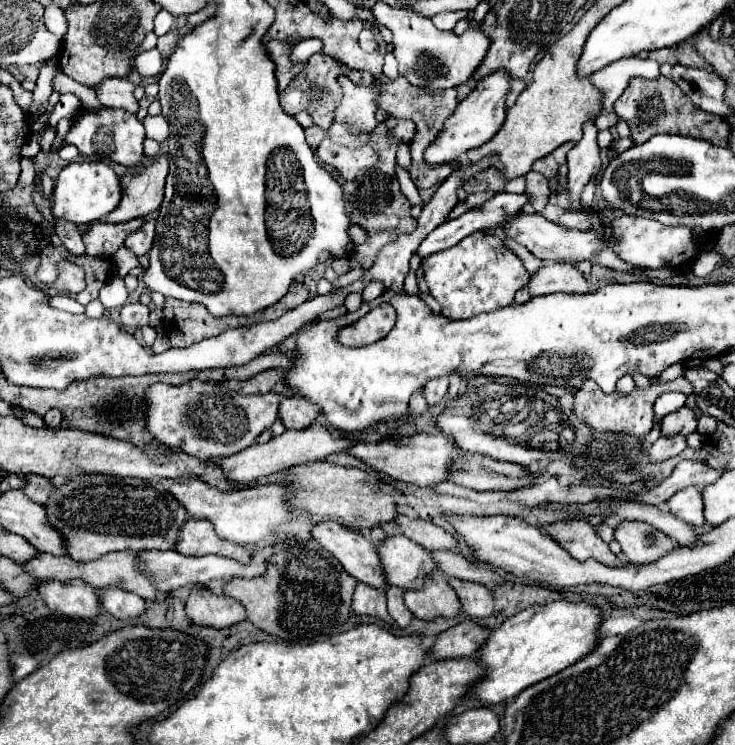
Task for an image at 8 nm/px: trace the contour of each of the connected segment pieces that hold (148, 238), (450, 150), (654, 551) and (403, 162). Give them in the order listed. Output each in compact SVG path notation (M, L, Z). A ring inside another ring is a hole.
M148 217L138 231L134 231L134 233L130 233L126 237L126 243L124 245L128 249L132 249L138 257L144 255L144 253L148 253L150 247L152 247L152 239L154 239L154 225L156 225L156 221Z
M498 69L496 73L482 77L482 81L478 81L474 91L464 101L460 101L456 111L444 121L444 129L440 131L436 141L424 153L426 163L430 163L430 165L438 165L438 163L446 163L446 161L452 163L456 157L464 159L466 151L484 145L504 123L506 95L510 91L510 81L512 81L512 77L504 69Z
M616 521L614 539L620 543L622 553L634 565L658 561L658 557L674 549L674 543L668 535L642 521Z
M401 144L398 148L396 155L396 162L401 167L404 167L408 171L411 167L411 155L409 146L407 144Z

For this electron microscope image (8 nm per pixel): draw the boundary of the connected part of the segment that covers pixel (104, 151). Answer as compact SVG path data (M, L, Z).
M80 109L74 115L72 127L68 131L68 135L64 137L64 143L74 143L78 147L78 151L88 157L88 155L96 155L100 159L108 157L114 163L126 165L126 167L136 167L140 165L142 157L144 157L144 125L136 119L136 115L124 111L124 109Z

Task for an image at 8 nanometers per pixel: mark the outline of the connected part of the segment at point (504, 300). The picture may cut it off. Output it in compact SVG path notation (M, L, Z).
M484 231L464 237L446 251L424 257L422 267L430 295L440 303L442 315L448 319L470 319L506 307L514 303L514 293L530 281L530 273L522 261L504 247L502 239Z

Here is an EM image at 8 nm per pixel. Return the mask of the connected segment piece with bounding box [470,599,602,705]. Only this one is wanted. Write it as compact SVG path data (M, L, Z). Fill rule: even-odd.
M562 599L548 605L532 605L516 613L512 619L496 627L484 649L480 649L478 661L484 663L486 677L470 695L474 695L482 705L514 699L526 687L560 673L592 653L600 639L600 625L602 611L586 601Z

